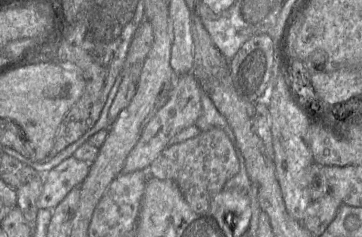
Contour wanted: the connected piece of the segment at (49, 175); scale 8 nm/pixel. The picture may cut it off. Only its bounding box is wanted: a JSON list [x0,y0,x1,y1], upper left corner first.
[38,156,89,209]

